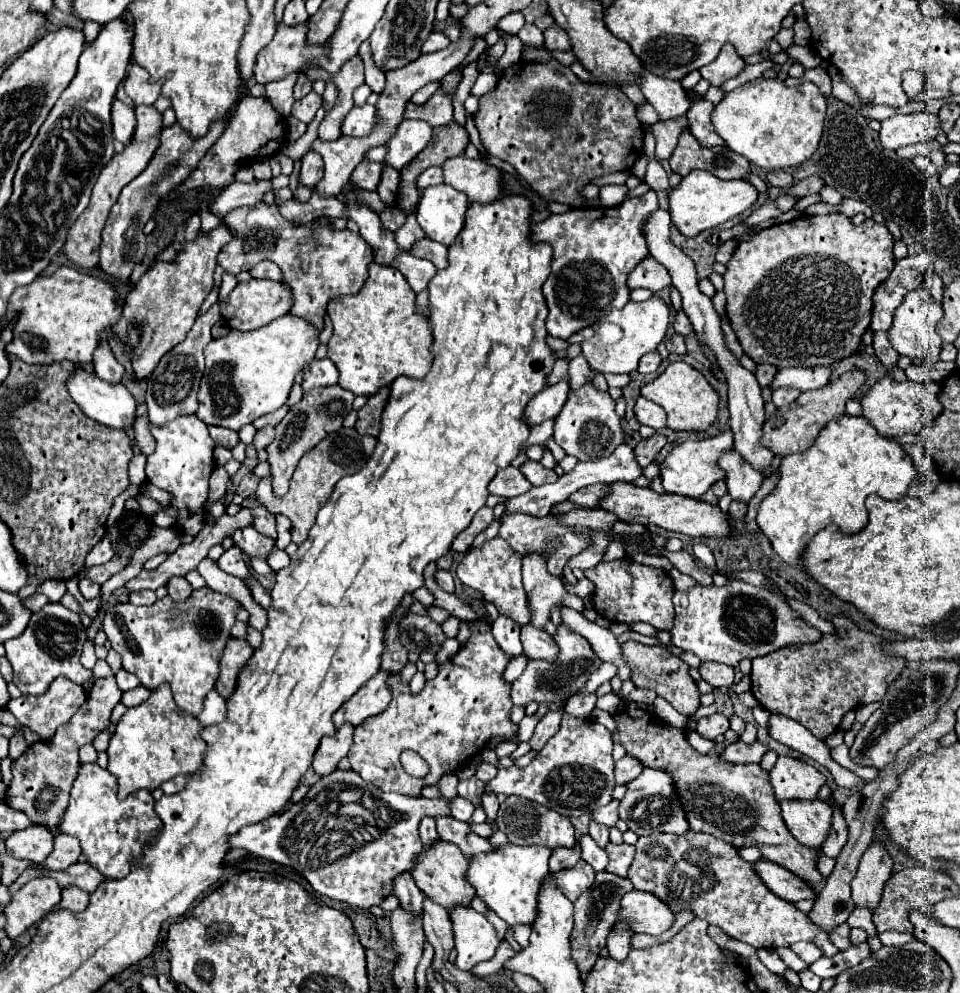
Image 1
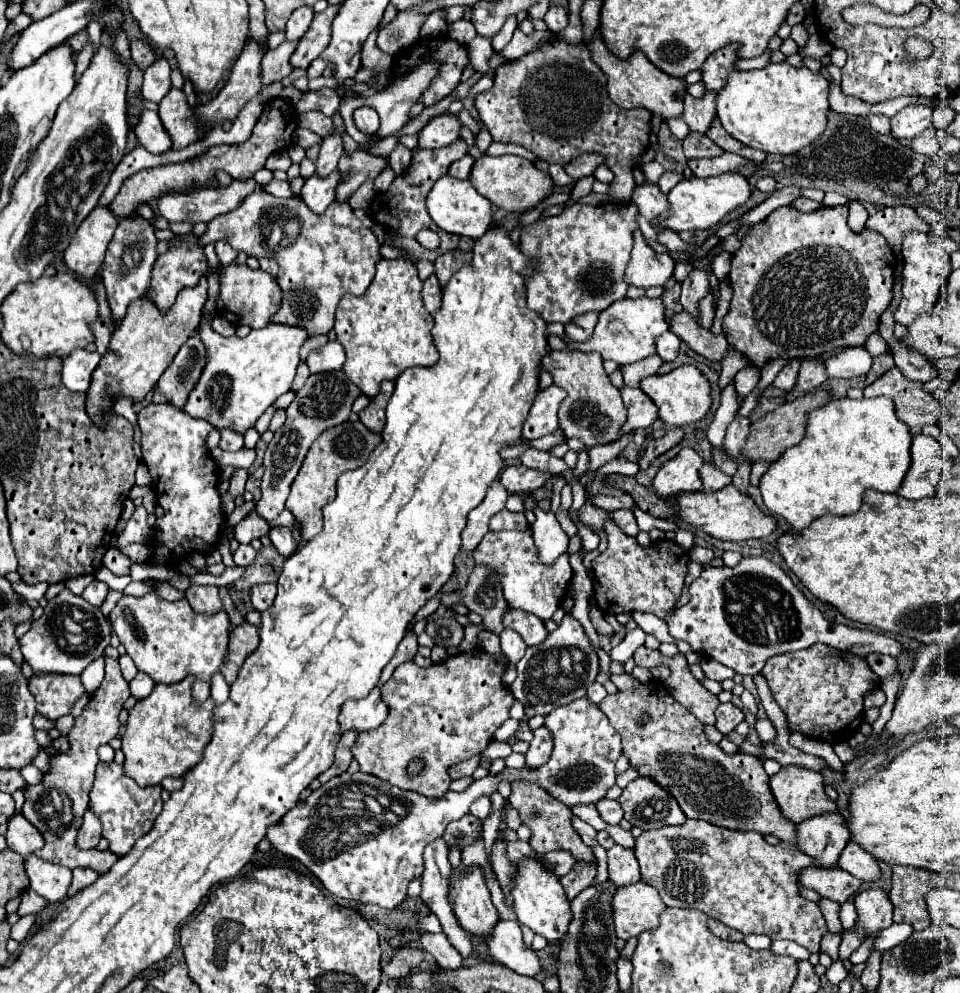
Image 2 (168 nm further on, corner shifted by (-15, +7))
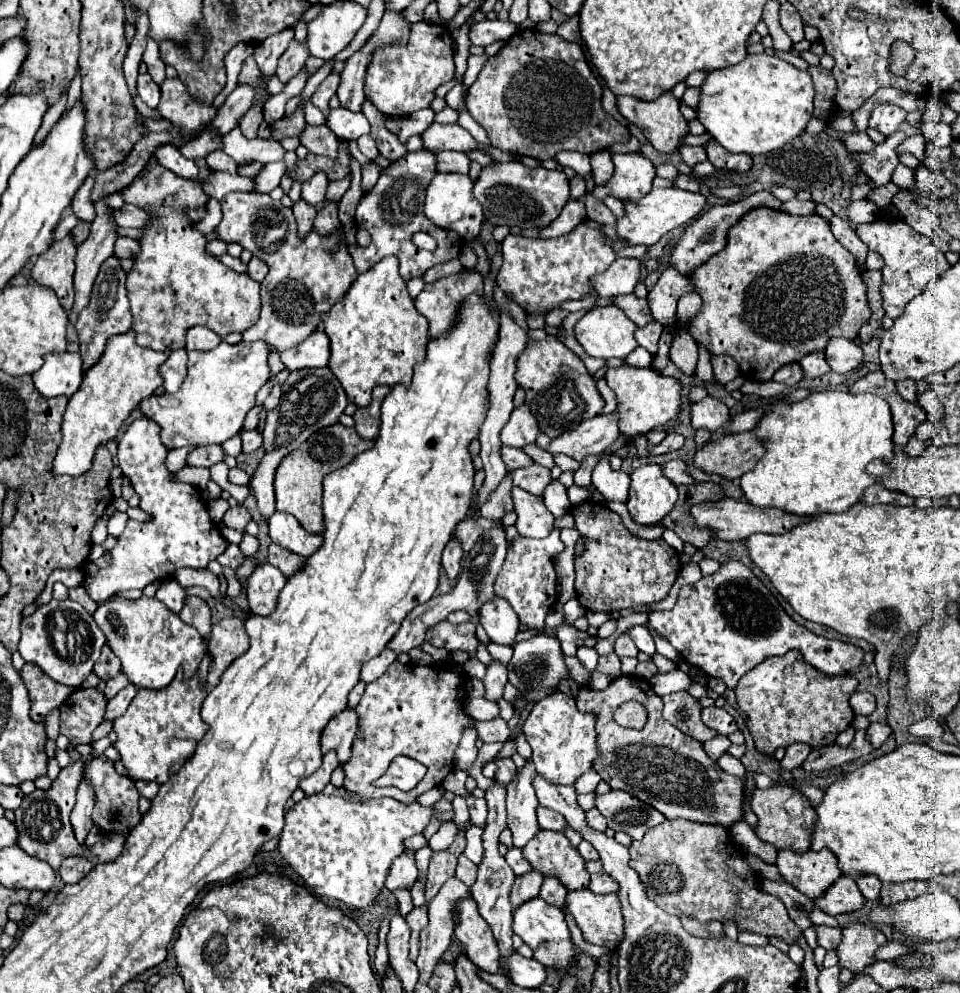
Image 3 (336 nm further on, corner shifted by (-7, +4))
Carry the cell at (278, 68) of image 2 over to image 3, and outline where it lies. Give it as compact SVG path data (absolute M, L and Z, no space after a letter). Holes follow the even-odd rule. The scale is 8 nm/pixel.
M237 86L223 102L223 106L217 110L215 120L211 122L211 128L219 134L225 136L227 132L231 132L235 126L239 126L241 116L251 108L251 94L255 90L251 90L249 86Z

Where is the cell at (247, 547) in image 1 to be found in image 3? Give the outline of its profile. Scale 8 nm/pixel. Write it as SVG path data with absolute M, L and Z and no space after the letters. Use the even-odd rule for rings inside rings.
M237 504L237 506L231 506L225 516L223 516L223 524L229 526L229 528L235 528L235 530L245 530L247 522L251 520L251 514L247 512L247 508L243 504Z

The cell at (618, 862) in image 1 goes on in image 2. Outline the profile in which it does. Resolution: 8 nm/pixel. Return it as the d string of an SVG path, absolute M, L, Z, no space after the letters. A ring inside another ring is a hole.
M613 845L609 851L609 879L617 885L631 885L637 883L641 879L641 871L639 871L639 863L635 859L635 851L627 849L627 847L619 847Z

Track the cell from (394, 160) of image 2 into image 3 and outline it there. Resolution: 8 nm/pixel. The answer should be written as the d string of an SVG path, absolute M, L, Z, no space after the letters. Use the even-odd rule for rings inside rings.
M369 100L363 104L363 114L369 118L369 124L371 124L371 136L373 140L377 142L377 148L379 148L379 154L389 158L389 160L399 160L401 156L405 156L405 146L397 140L395 134L391 134L383 122L385 122L385 116L369 104Z

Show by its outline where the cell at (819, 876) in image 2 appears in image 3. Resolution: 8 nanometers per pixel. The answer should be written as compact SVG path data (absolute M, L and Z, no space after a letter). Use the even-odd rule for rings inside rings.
M839 878L819 902L815 902L819 910L827 912L829 916L839 916L839 914L851 914L863 908L865 898L859 892L855 880L851 878Z

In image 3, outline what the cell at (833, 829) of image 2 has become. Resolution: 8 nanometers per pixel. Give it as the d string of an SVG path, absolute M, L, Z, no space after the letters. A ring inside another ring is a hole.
M827 850L807 854L779 854L777 870L781 878L811 900L817 900L841 876L837 858Z

